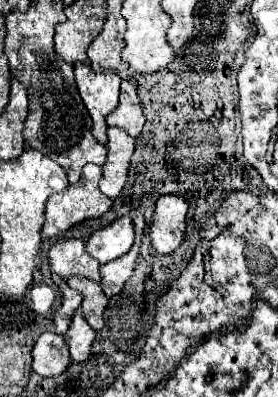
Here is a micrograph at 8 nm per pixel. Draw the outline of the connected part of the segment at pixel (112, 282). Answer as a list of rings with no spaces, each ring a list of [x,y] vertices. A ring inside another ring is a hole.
[[[139,214],[135,220],[135,242],[133,248],[121,256],[121,260],[113,260],[109,264],[101,266],[101,284],[103,284],[103,292],[107,296],[115,296],[119,292],[123,292],[125,282],[131,278],[137,258],[139,258],[139,248],[141,248],[141,238],[143,238],[143,230],[145,230],[145,218]]]

